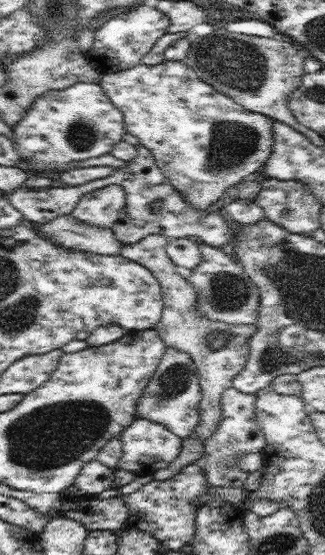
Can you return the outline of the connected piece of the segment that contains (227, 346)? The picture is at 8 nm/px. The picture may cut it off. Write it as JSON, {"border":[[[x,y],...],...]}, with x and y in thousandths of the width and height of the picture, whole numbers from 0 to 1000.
{"border":[[[462,422],[409,440],[382,440],[372,461],[449,479],[486,501],[505,530],[505,559],[492,580],[468,587],[486,598],[514,625],[542,627],[578,636],[594,645],[609,672],[609,690],[618,697],[622,715],[612,726],[612,750],[606,771],[572,791],[560,791],[554,818],[505,845],[471,852],[474,865],[511,867],[575,838],[612,834],[631,816],[631,796],[671,773],[686,741],[680,735],[680,712],[695,701],[714,697],[714,685],[738,674],[766,649],[769,629],[763,611],[794,598],[791,584],[705,586],[689,580],[655,580],[628,575],[609,562],[603,523],[582,505],[572,505],[542,486],[548,479],[517,463],[514,441],[526,431],[508,423]]]}

